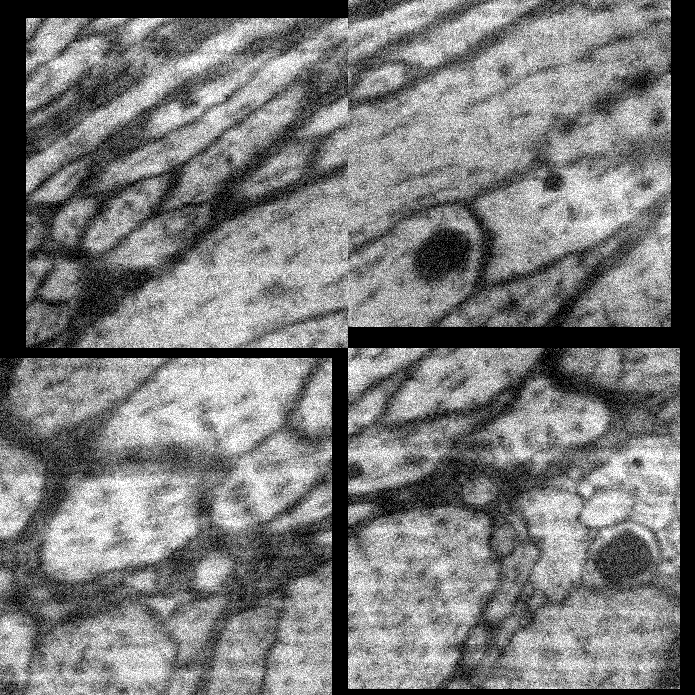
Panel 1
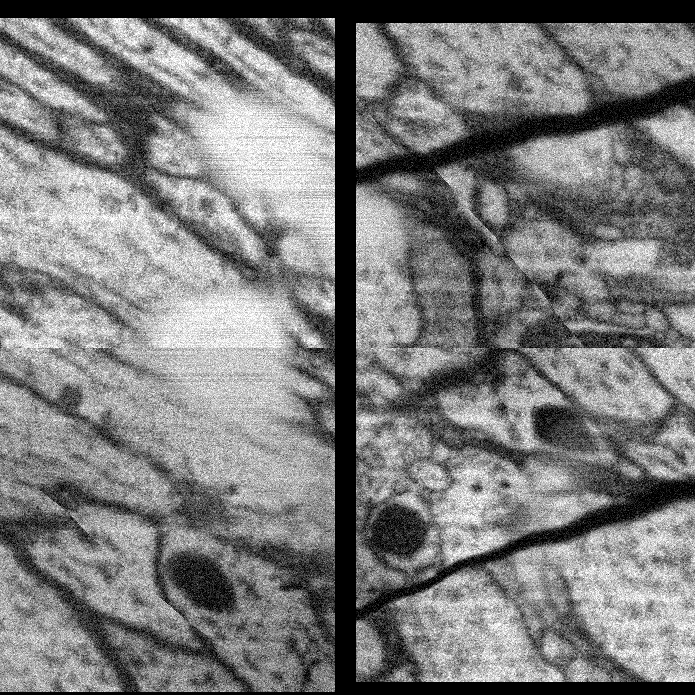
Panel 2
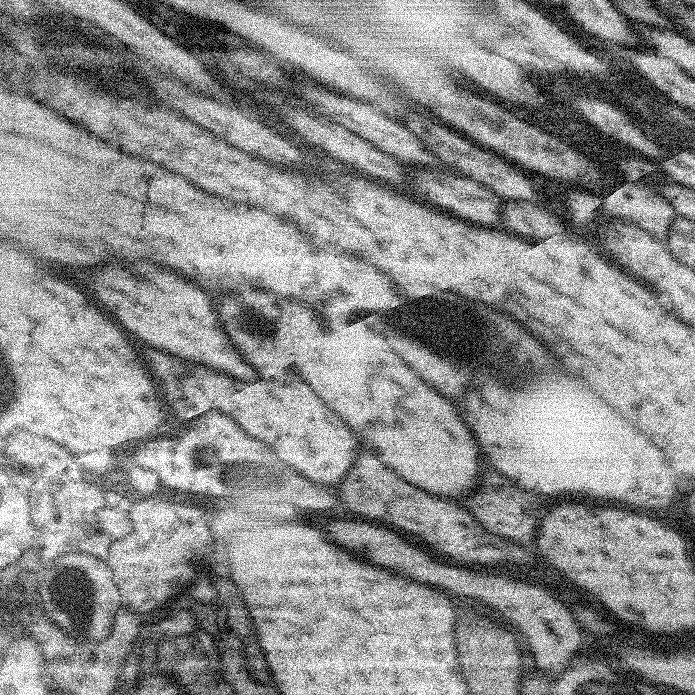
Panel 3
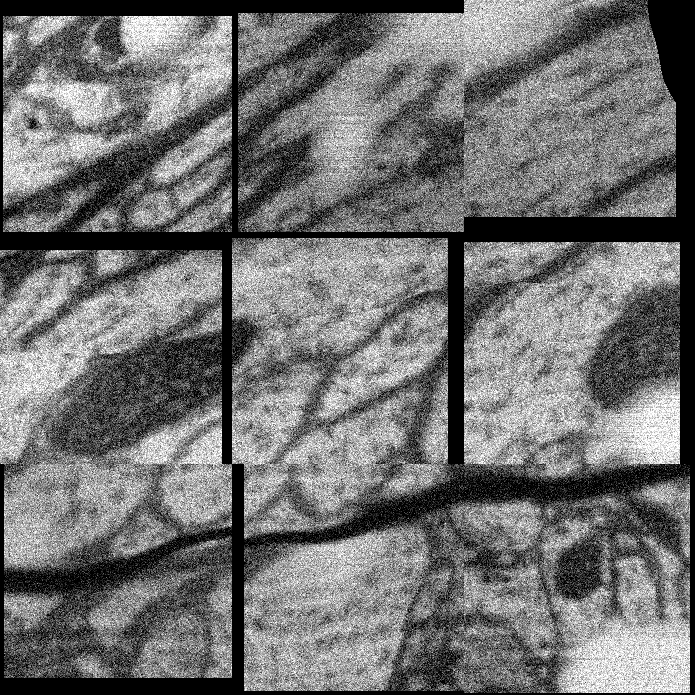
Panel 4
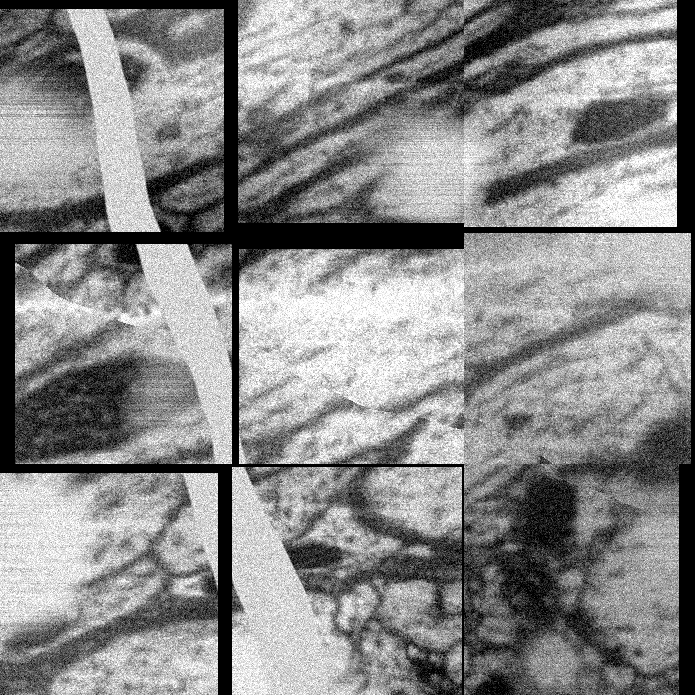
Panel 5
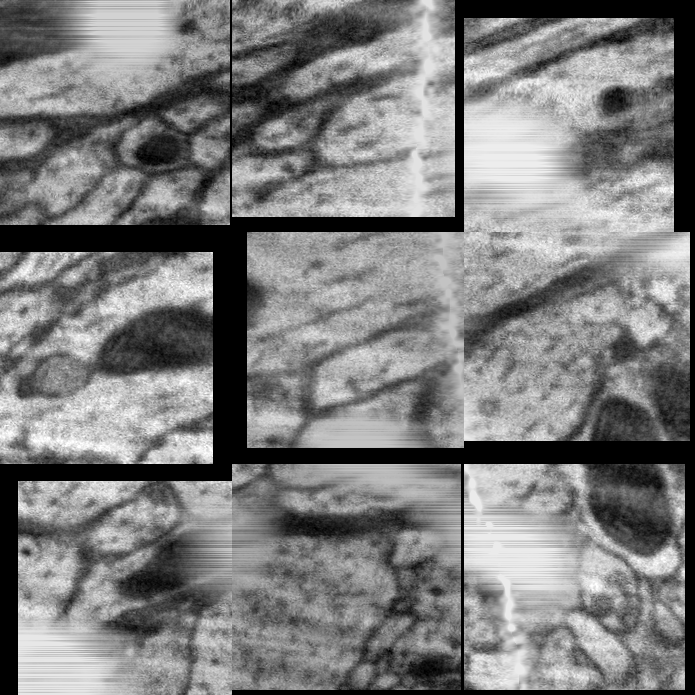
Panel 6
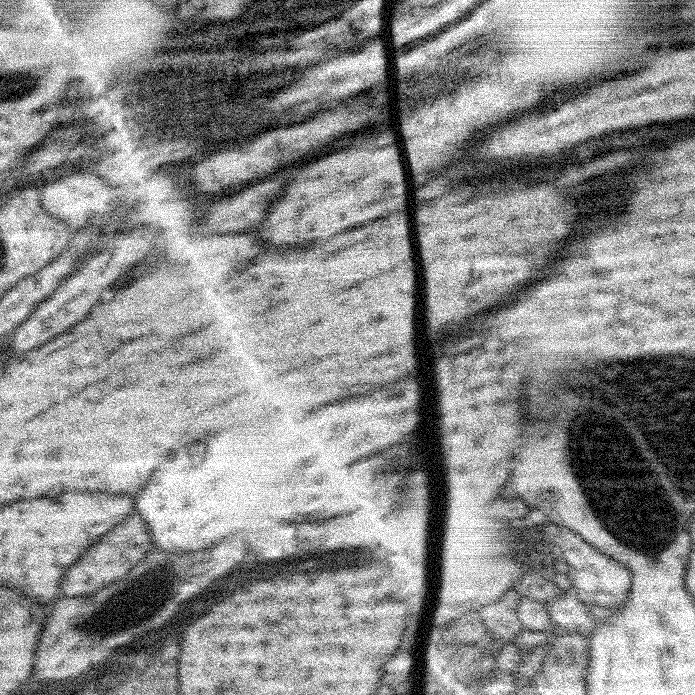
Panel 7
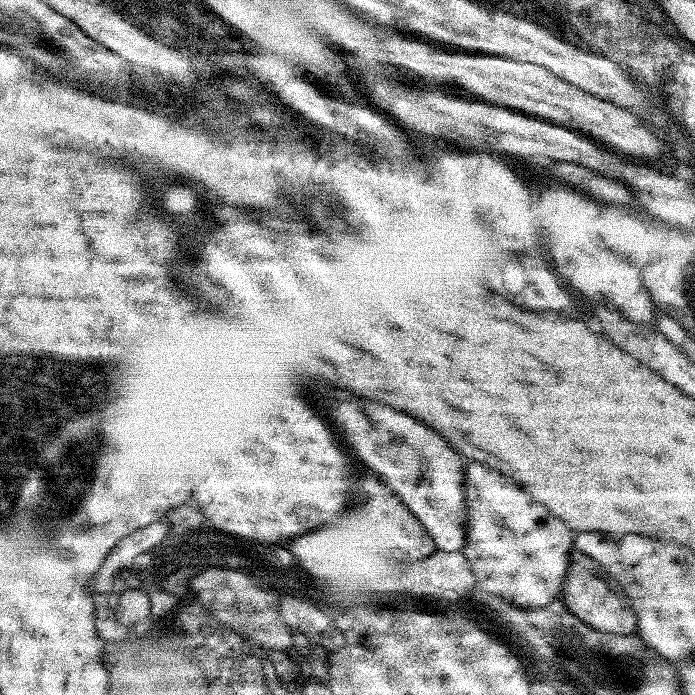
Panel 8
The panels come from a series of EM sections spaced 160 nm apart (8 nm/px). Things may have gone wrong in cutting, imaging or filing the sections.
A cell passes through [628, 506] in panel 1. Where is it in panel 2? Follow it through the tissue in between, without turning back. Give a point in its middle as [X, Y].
[431, 476]

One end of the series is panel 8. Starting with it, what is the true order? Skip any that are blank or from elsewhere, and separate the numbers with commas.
8, 7, 6, 5, 4, 3, 2, 1

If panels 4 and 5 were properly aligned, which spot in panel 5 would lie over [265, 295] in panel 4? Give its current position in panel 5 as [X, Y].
[287, 336]

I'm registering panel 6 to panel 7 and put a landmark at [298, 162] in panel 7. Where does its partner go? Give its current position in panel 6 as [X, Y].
[301, 105]

